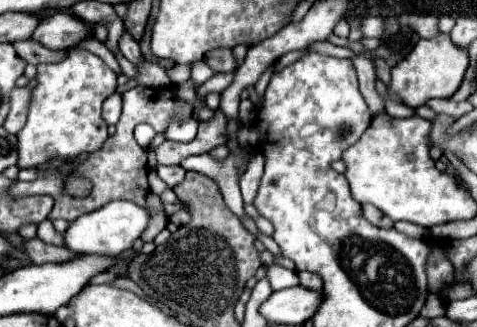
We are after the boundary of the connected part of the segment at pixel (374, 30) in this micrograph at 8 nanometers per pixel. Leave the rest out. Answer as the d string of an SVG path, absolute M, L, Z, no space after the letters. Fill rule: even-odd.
M364 17L362 21L362 35L364 37L382 37L382 31L386 29L382 17Z

